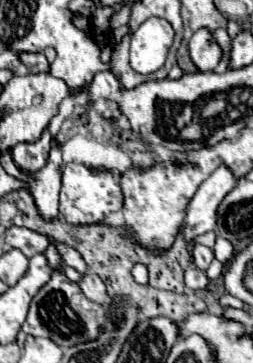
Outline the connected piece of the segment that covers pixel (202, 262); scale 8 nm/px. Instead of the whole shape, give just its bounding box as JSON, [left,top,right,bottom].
[192,244,214,270]

